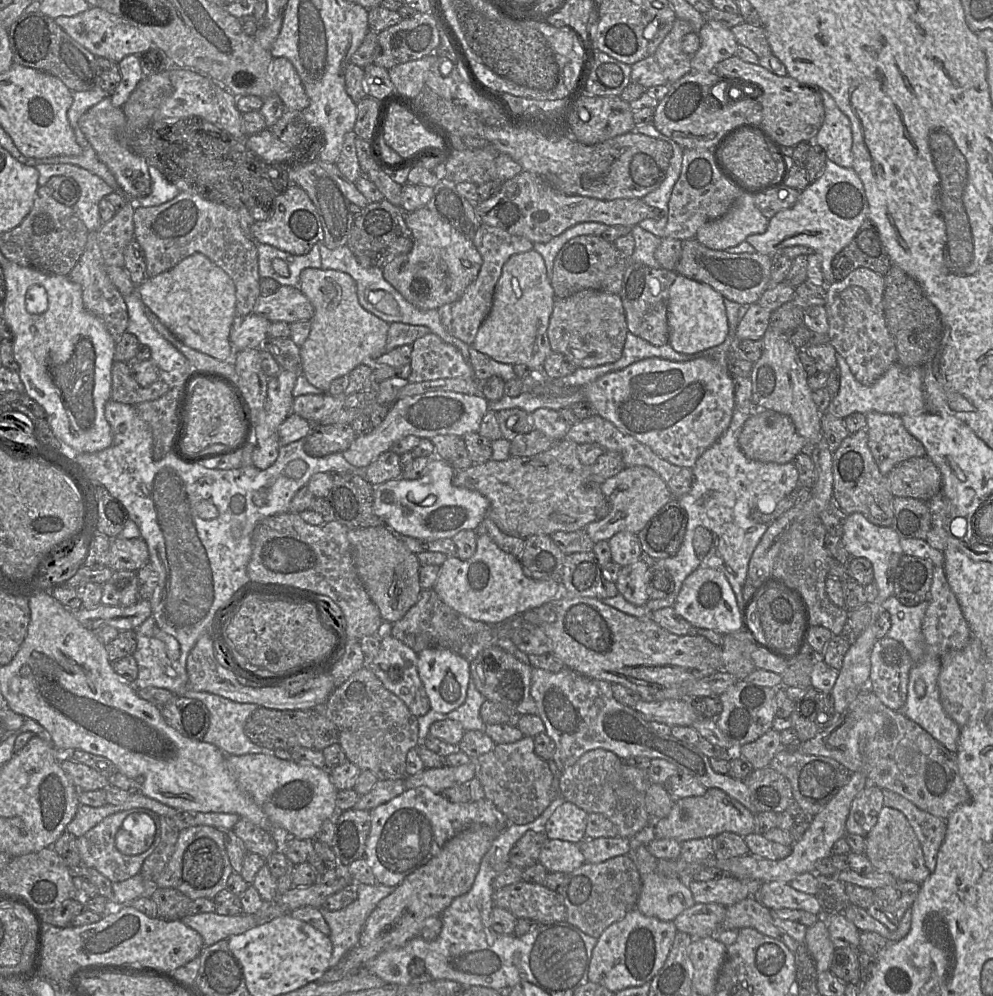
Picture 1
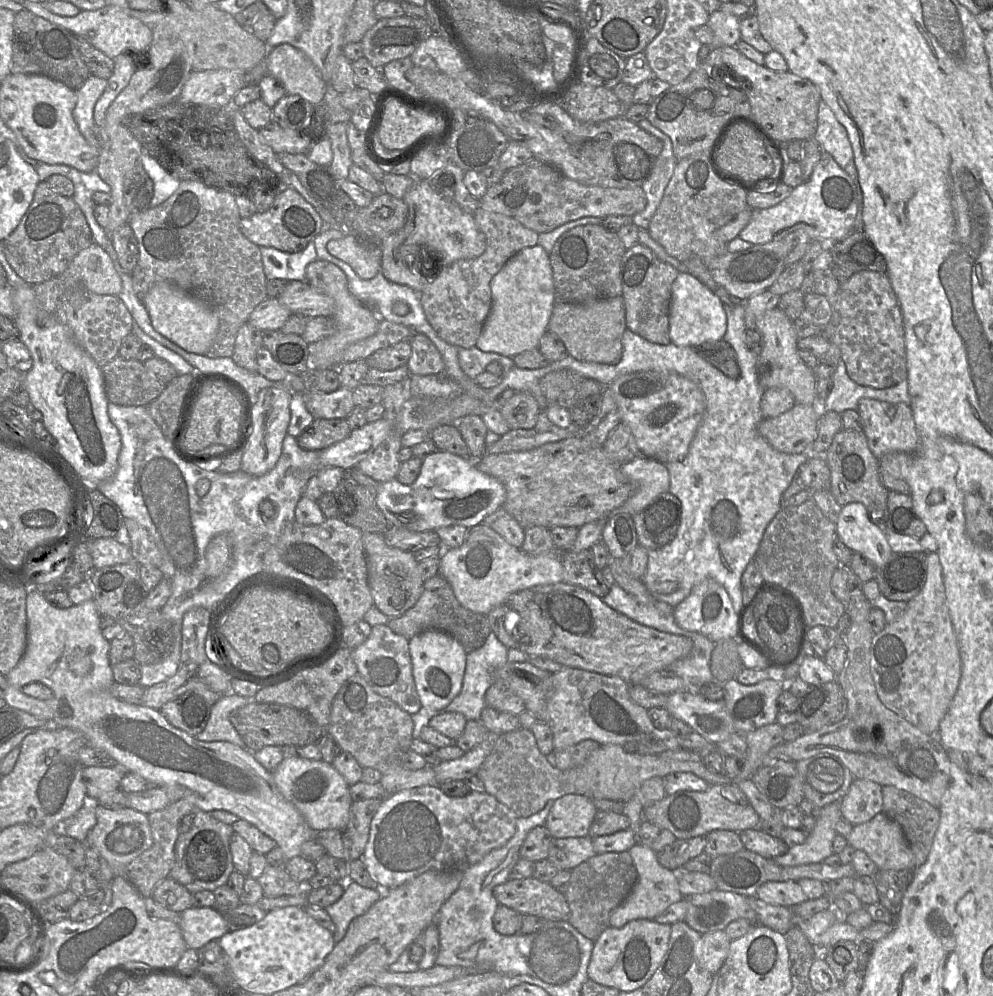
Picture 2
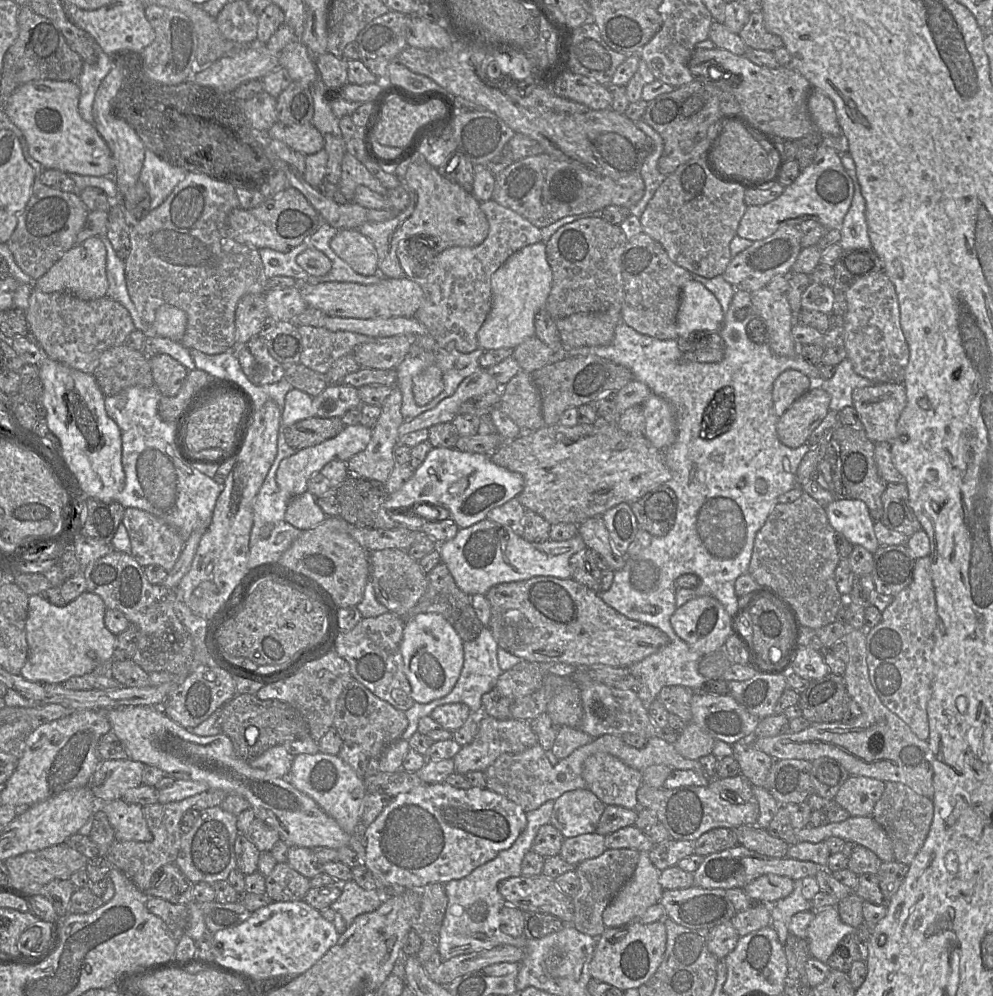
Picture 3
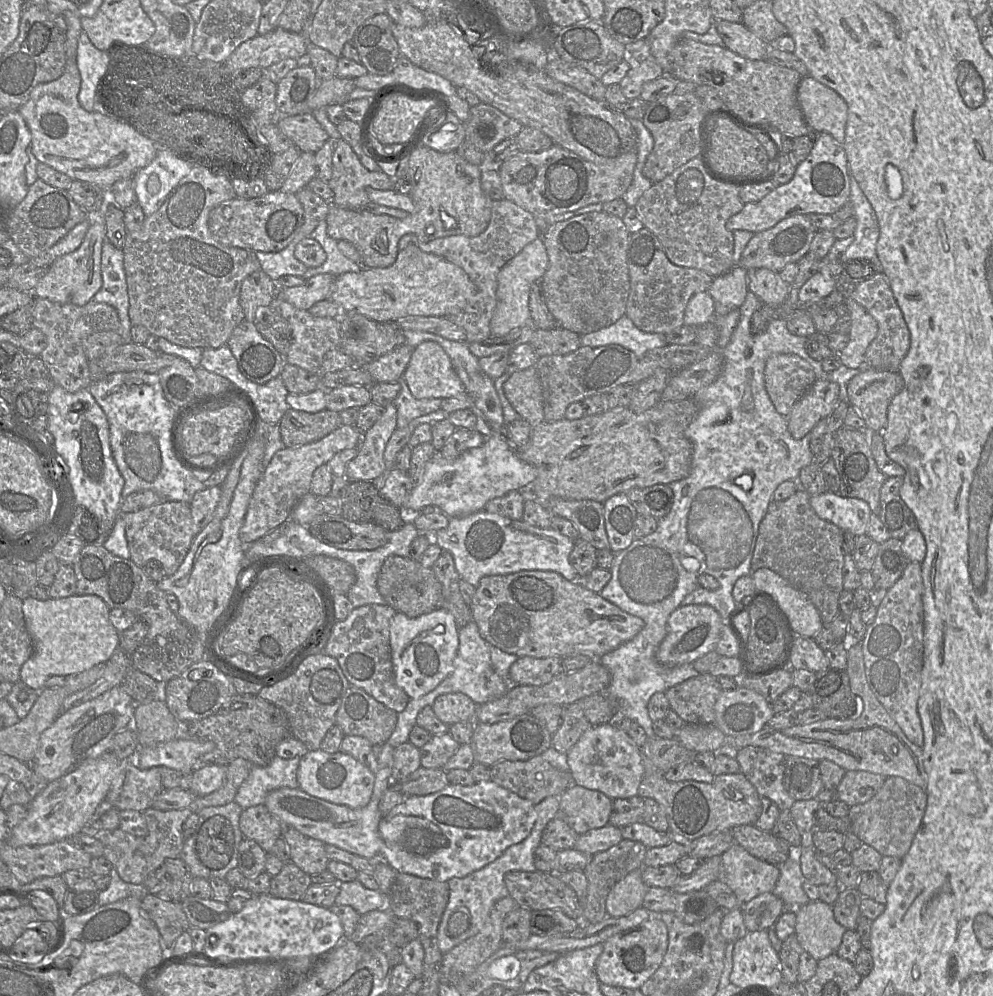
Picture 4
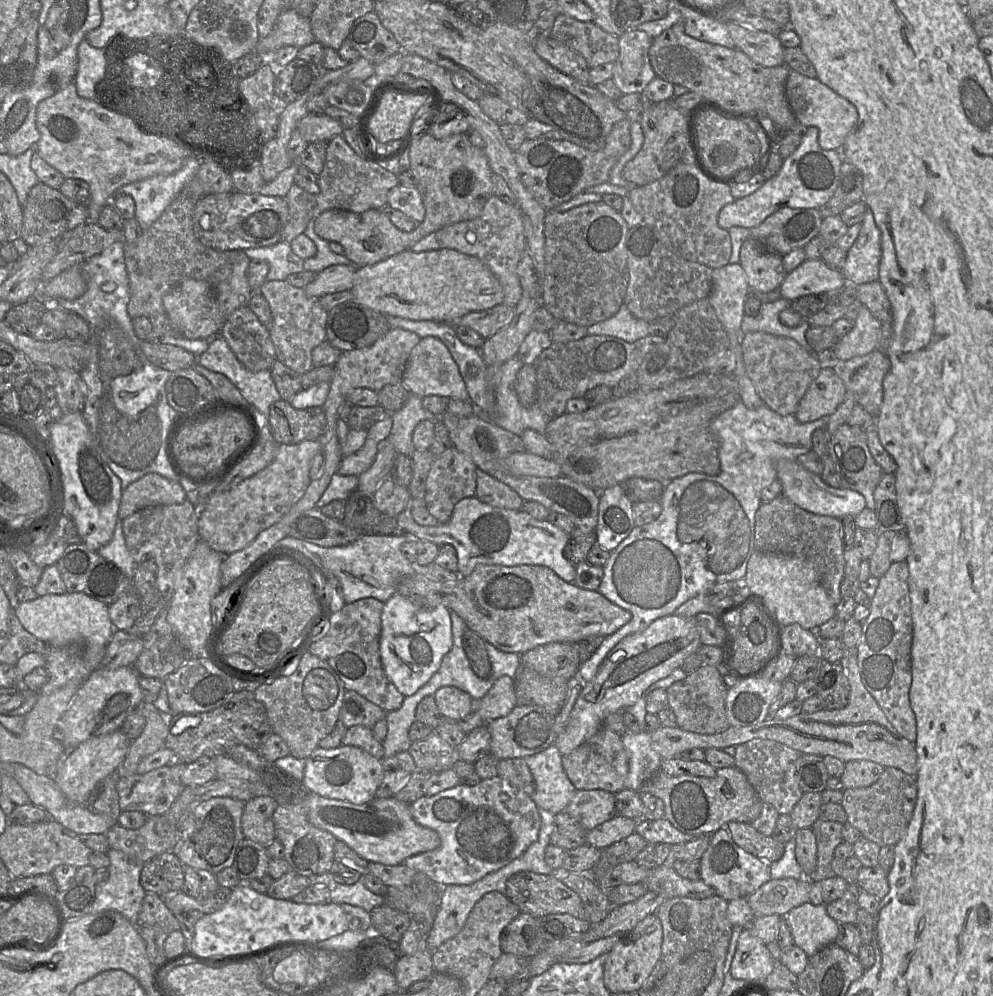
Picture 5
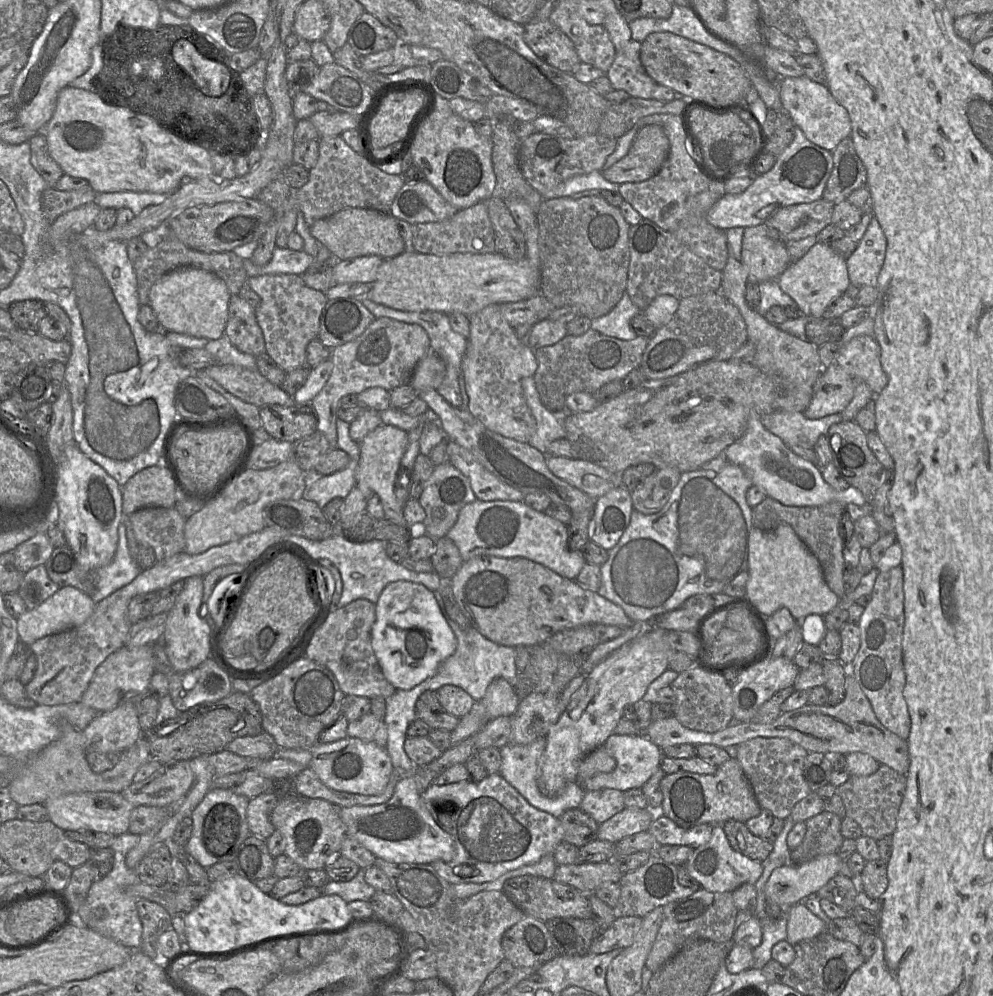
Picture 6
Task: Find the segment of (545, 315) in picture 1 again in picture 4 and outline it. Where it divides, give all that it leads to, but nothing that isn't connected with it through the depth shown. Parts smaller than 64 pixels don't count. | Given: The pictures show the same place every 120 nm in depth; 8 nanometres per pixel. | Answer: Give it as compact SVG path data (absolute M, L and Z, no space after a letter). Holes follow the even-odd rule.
M541 237L526 245L520 253L509 260L497 274L497 303L494 309L490 330L491 337L502 337L512 330L531 322L529 294L531 284L541 281L548 267L548 255Z

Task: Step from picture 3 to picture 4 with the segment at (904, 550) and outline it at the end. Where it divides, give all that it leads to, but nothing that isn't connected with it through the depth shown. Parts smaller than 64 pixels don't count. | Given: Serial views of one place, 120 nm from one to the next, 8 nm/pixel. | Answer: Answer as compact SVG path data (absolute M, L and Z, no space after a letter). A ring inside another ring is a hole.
M890 538L879 544L877 556L871 570L875 587L890 589L902 576L908 561L902 552L902 541Z

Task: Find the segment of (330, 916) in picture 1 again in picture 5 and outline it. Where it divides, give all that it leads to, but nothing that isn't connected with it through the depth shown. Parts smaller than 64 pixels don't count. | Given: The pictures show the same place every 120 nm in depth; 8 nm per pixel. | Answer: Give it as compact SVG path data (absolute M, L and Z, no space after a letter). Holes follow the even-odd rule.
M360 879L351 885L335 883L331 887L331 901L358 906L371 912L385 903L385 897L371 892Z

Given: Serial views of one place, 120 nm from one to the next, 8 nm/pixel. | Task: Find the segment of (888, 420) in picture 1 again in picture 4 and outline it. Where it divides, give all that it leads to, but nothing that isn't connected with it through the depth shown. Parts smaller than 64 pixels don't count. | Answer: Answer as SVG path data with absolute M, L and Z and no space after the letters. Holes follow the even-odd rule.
M864 369L848 384L848 402L860 413L868 430L882 433L889 404L903 386L899 372Z

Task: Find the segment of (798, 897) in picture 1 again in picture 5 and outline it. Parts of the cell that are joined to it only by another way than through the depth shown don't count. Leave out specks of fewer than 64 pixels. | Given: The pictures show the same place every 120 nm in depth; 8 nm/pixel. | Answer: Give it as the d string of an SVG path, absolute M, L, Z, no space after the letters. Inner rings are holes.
M726 827L720 828L710 835L710 843L700 859L700 865L700 879L714 888L716 895L728 902L736 898L747 898L771 879L770 863L747 853L739 847Z

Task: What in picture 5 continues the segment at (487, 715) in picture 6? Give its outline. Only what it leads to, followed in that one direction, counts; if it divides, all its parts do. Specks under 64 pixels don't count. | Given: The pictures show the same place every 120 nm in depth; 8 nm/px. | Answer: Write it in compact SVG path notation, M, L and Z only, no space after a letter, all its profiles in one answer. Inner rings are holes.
M503 675L495 681L482 699L474 701L474 711L487 722L505 717L516 705L514 680Z

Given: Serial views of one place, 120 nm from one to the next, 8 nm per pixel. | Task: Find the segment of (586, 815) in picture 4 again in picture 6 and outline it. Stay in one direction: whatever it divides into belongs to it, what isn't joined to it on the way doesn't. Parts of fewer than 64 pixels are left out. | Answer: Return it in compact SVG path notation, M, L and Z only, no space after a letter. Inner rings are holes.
M613 788L585 791L580 808L601 824L626 807L623 794Z

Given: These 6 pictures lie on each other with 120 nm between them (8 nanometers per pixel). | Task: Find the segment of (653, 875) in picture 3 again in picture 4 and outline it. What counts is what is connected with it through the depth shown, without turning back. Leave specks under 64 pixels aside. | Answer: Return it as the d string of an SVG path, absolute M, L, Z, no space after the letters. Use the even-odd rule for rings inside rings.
M641 869L629 873L610 891L606 900L607 917L626 916L642 907L648 889L643 881Z

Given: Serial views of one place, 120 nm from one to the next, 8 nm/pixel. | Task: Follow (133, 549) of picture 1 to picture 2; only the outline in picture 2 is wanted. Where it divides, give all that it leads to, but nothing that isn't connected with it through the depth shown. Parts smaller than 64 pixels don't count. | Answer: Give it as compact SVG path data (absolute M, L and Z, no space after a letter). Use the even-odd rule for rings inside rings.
M114 538L87 539L86 543L92 557L94 569L134 561L131 548L120 544Z

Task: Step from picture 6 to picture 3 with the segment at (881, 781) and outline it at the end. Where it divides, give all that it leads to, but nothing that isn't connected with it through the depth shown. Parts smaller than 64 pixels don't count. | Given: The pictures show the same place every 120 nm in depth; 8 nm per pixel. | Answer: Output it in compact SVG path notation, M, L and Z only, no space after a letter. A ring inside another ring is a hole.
M885 782L885 789L875 804L871 817L878 822L893 846L894 859L911 864L922 848L934 819L934 802L900 782Z

